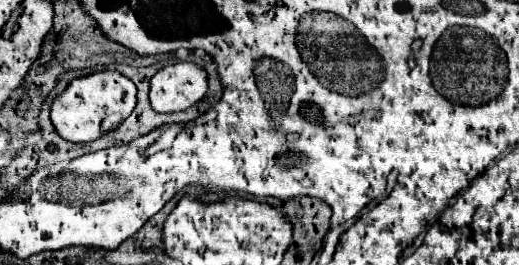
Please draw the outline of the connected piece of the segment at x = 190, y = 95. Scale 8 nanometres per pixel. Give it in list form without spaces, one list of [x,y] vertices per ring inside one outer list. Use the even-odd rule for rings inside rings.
[[[189,61],[163,67],[151,79],[151,105],[157,113],[183,111],[203,99],[207,93],[207,71]]]

